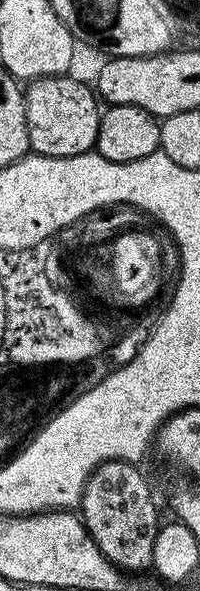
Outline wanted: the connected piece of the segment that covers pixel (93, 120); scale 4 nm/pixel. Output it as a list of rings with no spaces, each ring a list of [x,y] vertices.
[[[74,75],[40,77],[29,82],[24,89],[26,100],[26,126],[30,148],[45,157],[75,157],[94,149],[100,116],[99,98]]]

